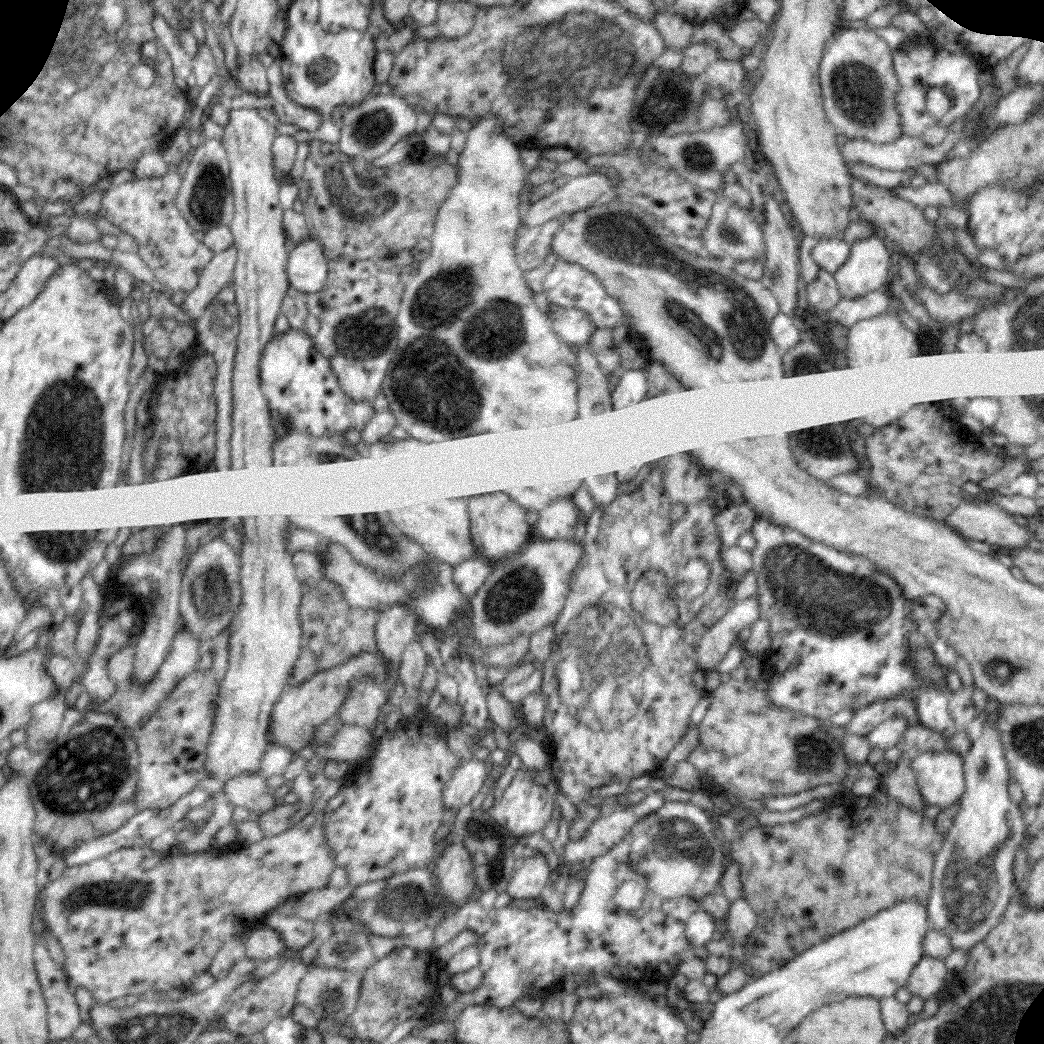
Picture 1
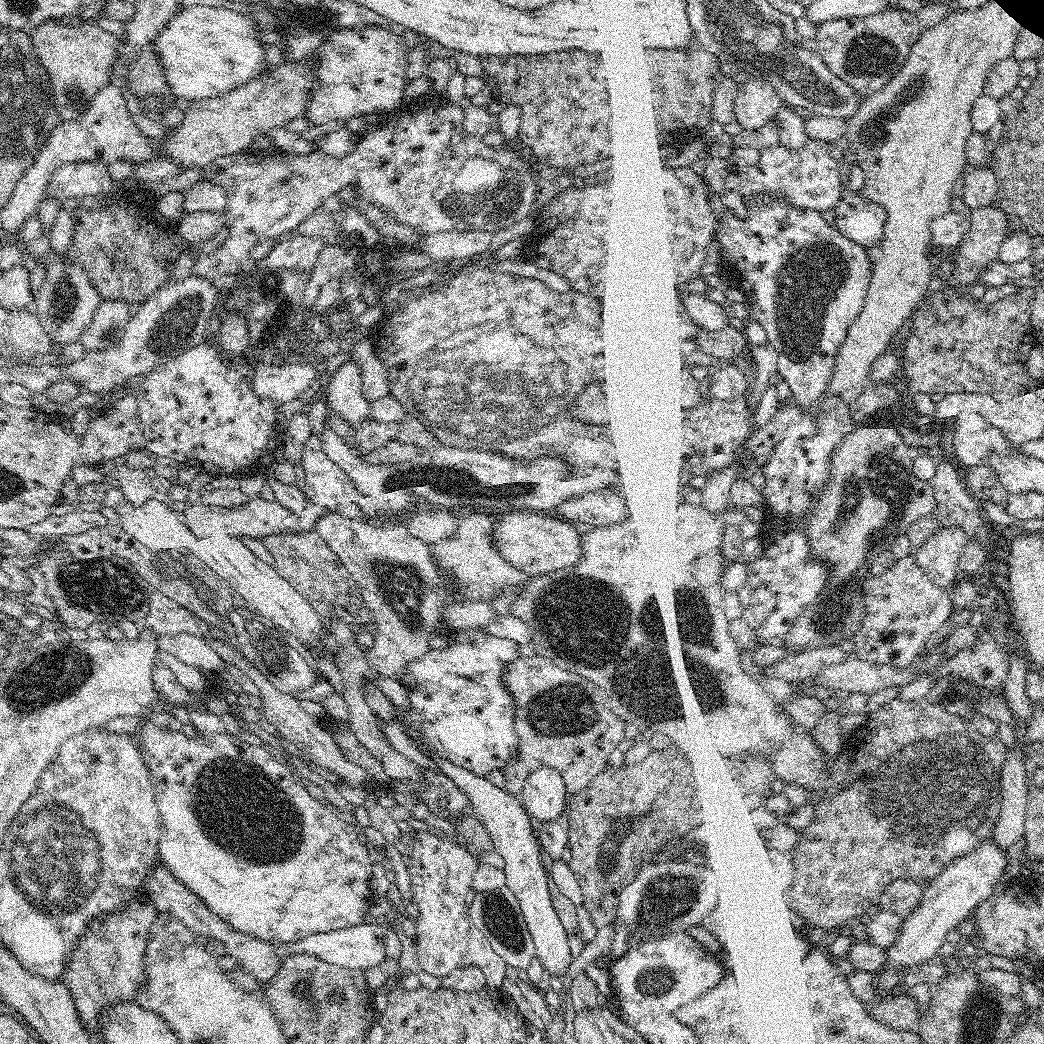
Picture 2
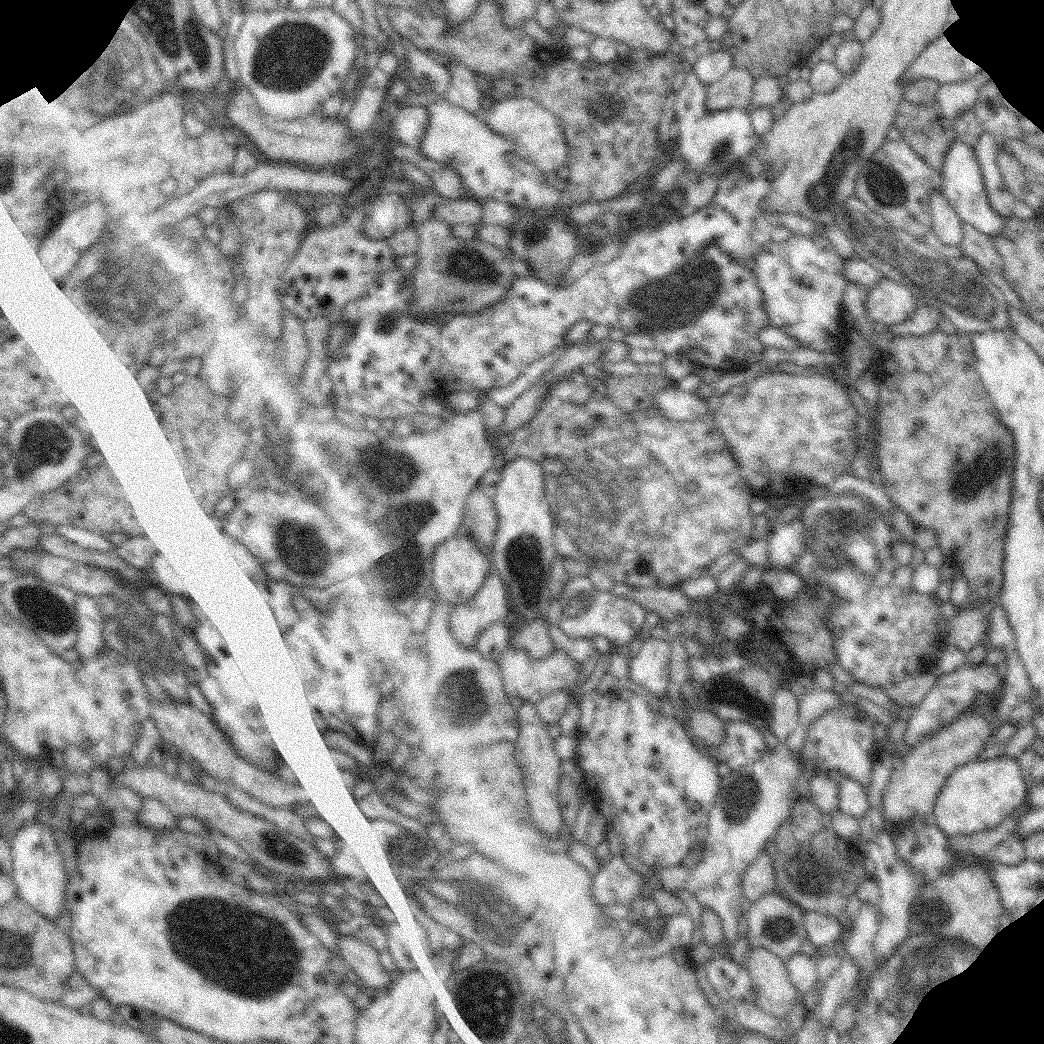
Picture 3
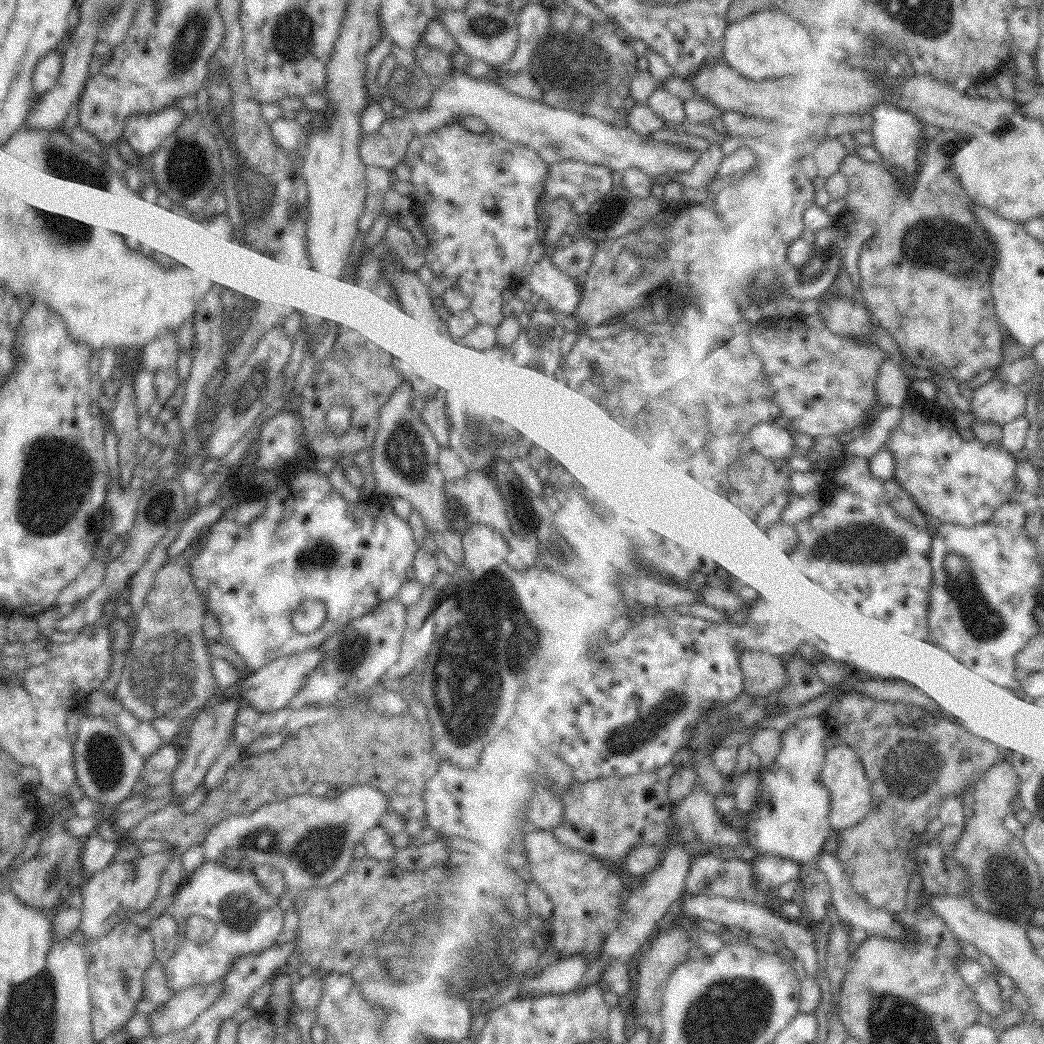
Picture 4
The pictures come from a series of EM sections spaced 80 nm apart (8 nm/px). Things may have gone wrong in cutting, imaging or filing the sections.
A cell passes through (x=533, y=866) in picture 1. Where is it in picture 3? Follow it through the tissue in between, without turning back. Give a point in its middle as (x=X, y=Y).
(x=785, y=706)

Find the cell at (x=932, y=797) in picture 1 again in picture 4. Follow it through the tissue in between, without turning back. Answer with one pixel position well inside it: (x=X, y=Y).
(x=998, y=403)

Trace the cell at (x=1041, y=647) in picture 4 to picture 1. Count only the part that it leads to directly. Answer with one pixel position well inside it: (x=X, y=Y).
(x=986, y=523)

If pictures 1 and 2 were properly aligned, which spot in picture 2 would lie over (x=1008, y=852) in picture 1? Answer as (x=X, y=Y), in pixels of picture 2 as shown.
(x=776, y=13)

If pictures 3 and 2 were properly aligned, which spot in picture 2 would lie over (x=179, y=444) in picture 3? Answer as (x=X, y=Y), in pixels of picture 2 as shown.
(x=650, y=811)

